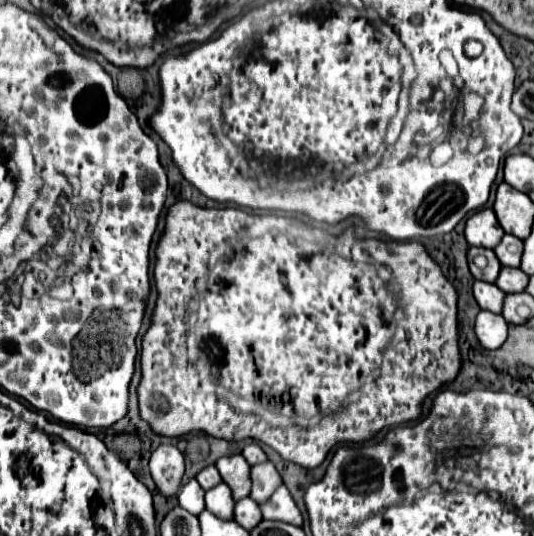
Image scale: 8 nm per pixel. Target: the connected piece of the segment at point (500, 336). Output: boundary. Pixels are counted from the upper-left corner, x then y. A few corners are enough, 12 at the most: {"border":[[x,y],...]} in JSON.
{"border":[[481,311],[475,333],[483,347],[497,349],[507,339],[503,315]]}

